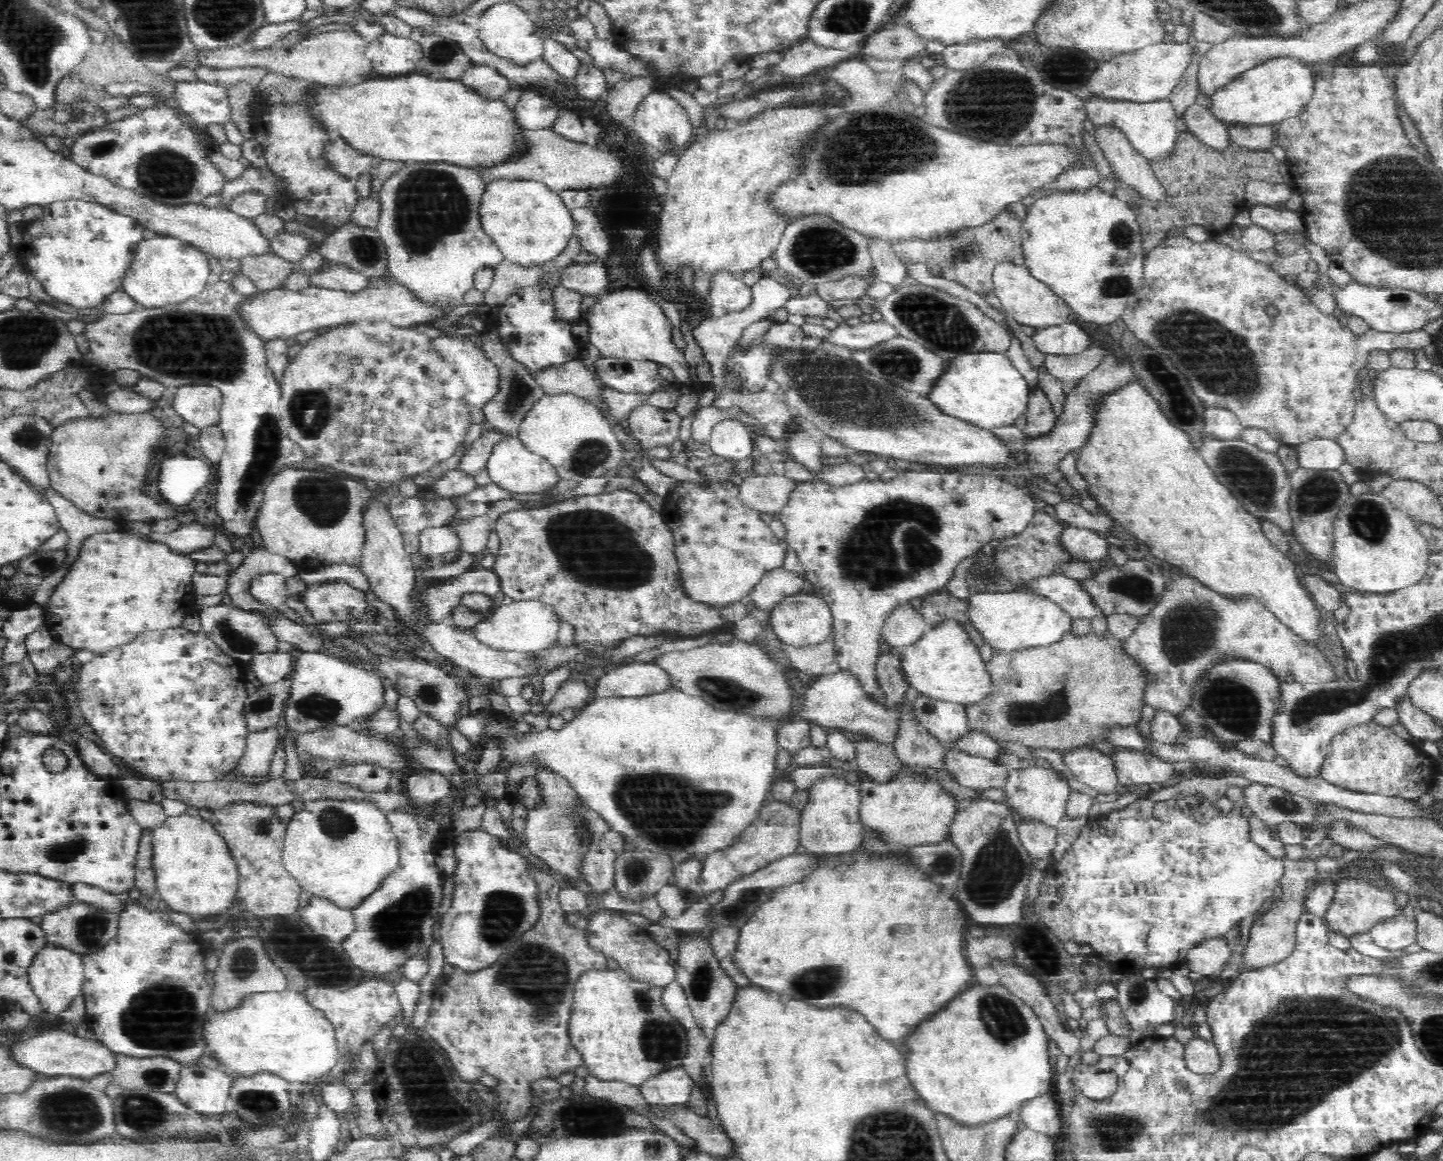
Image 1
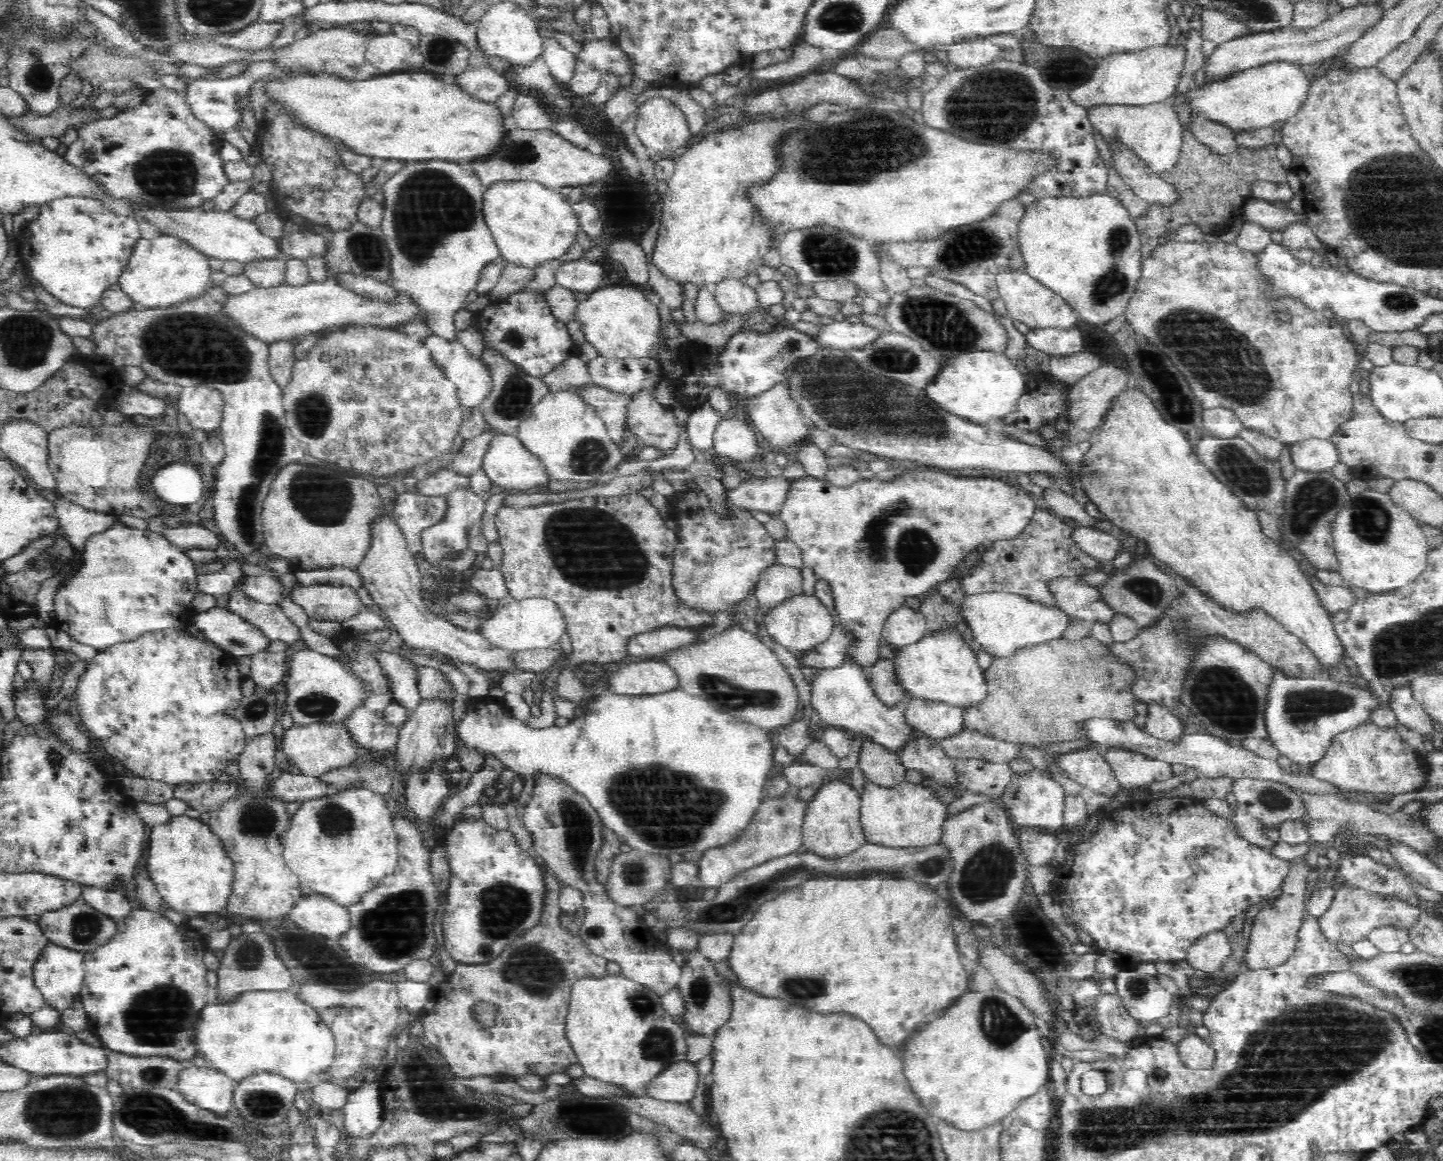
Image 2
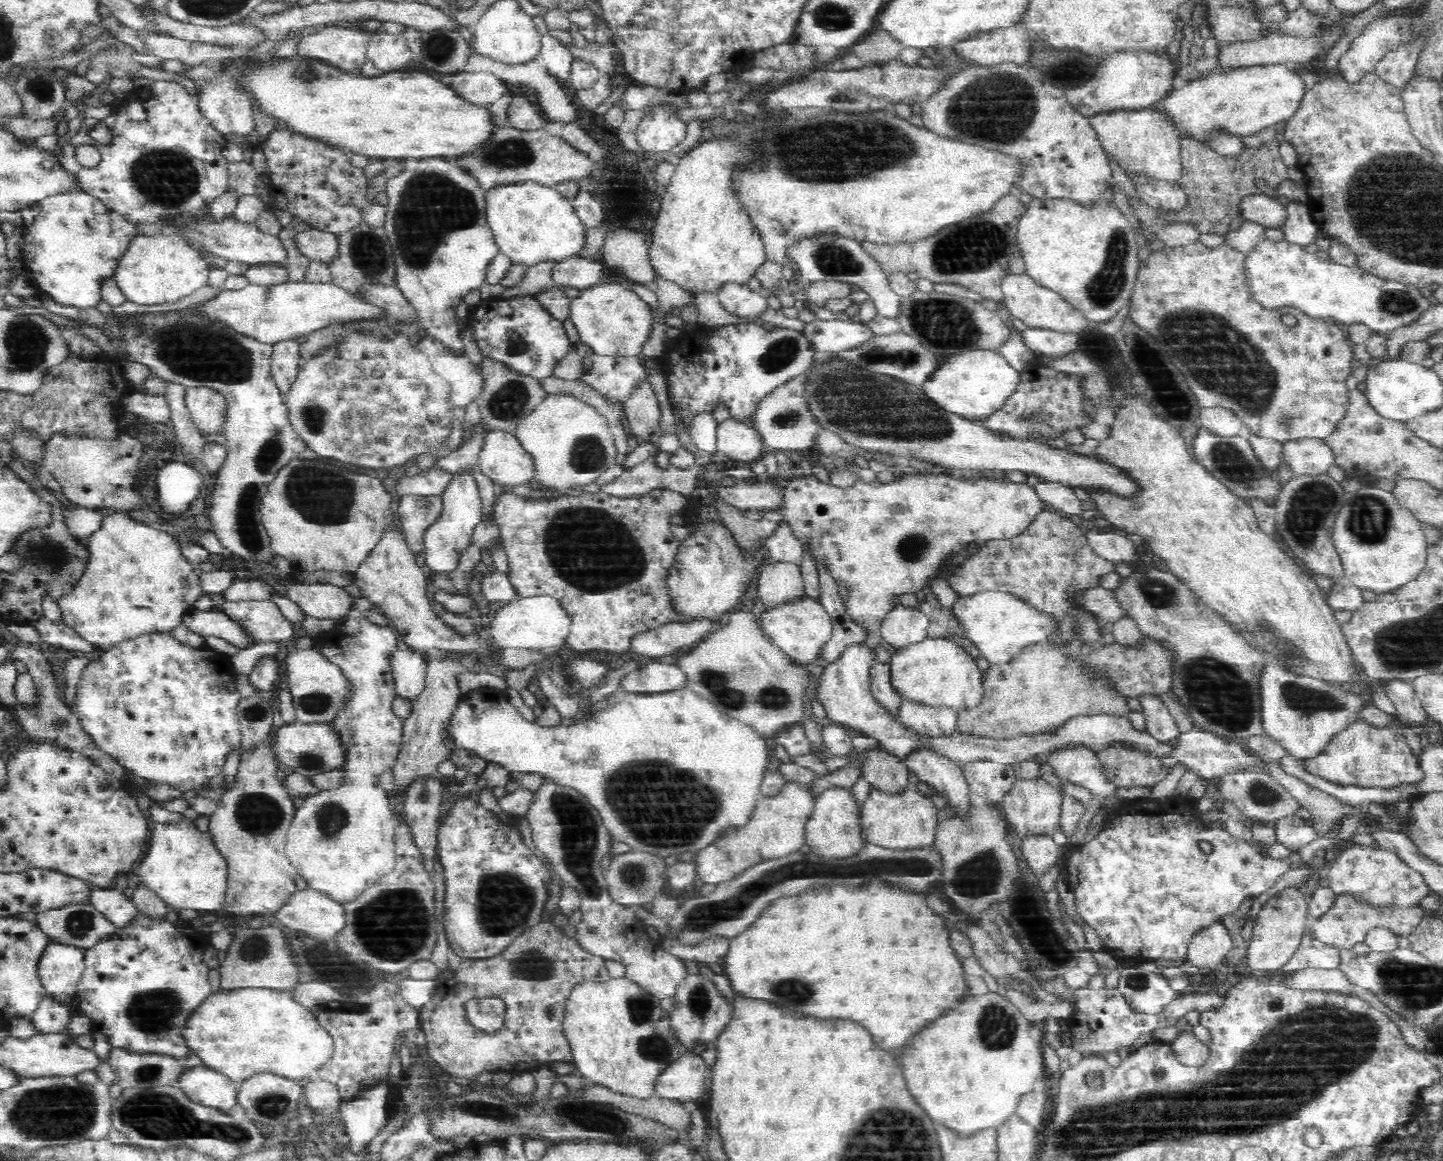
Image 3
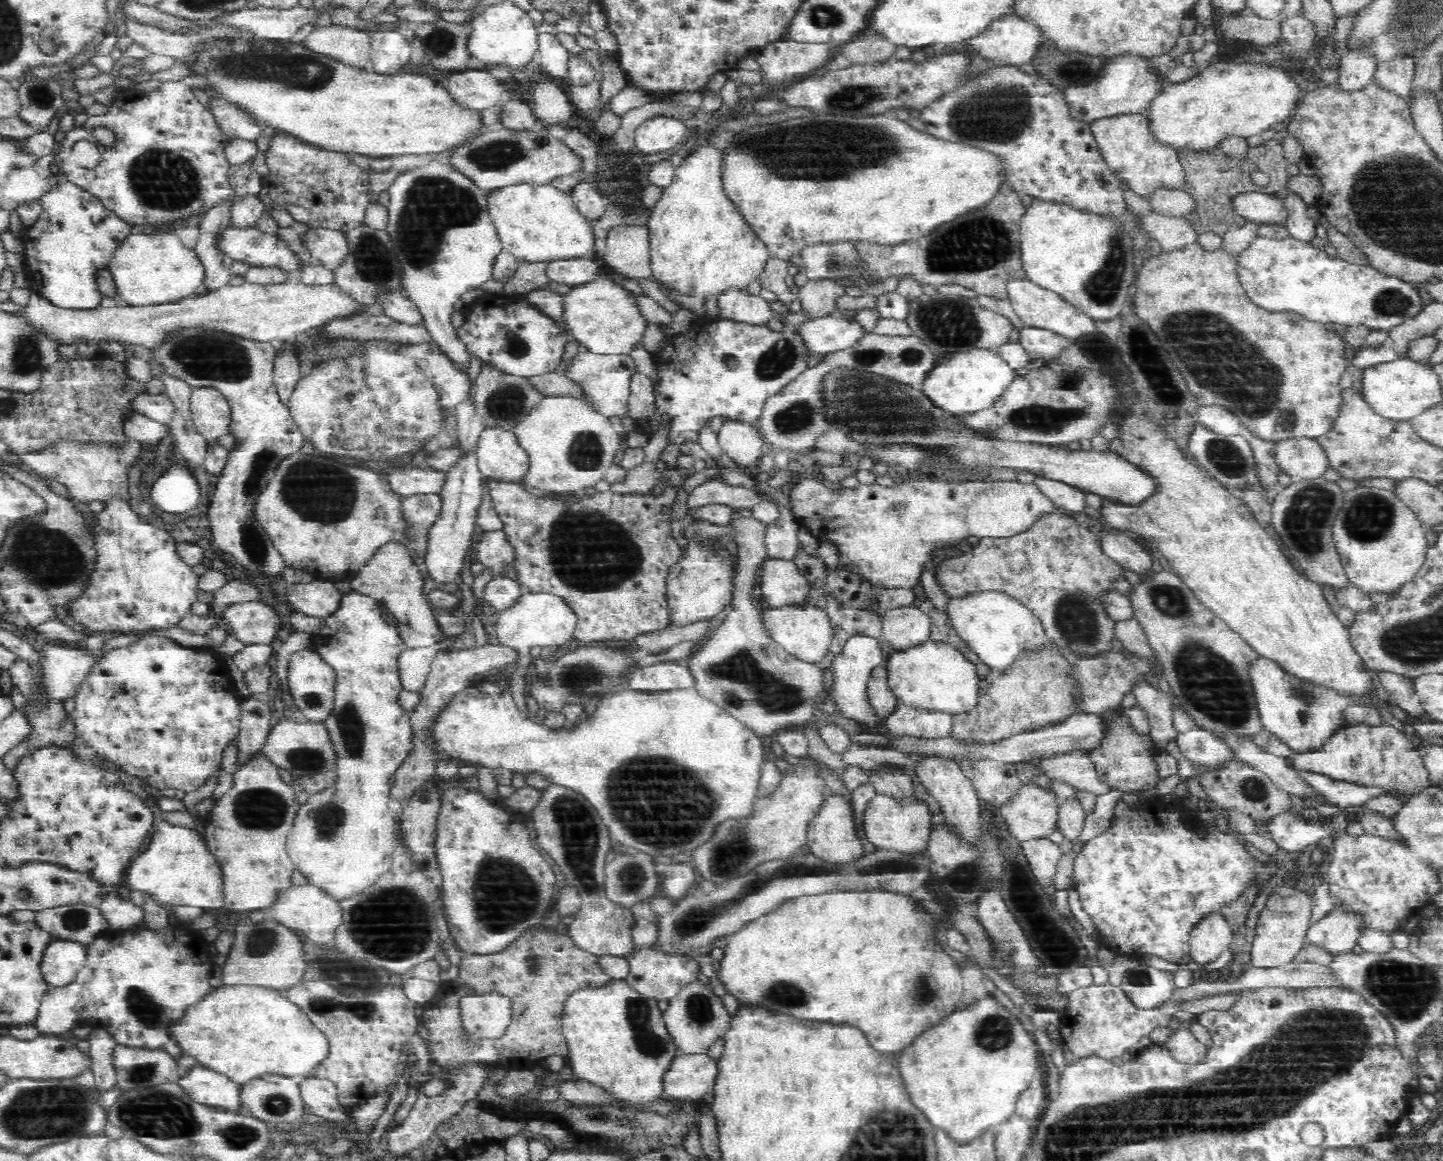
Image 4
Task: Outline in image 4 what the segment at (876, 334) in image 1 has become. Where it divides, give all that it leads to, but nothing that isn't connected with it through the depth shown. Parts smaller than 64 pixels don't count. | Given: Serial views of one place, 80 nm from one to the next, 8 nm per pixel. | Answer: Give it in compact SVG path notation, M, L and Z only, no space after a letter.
M842 314L814 315L797 327L797 331L813 354L824 356L856 346L860 339L870 333L870 330Z

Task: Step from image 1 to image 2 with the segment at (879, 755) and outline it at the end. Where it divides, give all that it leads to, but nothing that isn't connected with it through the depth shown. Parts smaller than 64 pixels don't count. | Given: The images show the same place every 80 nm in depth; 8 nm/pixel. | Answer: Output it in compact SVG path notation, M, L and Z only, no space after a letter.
M871 739L860 746L858 767L865 778L880 785L898 784L904 781L906 772L896 750L890 750Z

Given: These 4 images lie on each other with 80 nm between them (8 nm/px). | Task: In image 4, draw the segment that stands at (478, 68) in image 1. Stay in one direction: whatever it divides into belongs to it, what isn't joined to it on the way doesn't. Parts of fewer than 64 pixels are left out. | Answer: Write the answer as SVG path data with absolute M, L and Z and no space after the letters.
M466 68L461 72L452 72L443 85L460 104L480 111L497 105L506 92L500 80L496 80L490 72L484 72L484 69Z

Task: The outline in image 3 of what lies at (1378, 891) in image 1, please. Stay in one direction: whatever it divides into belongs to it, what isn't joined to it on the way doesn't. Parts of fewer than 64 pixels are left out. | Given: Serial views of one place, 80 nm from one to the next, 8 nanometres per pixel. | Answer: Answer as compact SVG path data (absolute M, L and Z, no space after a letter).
M1343 893L1336 896L1334 905L1324 915L1309 922L1308 929L1318 940L1338 949L1353 948L1354 944L1365 940L1369 930L1378 927L1388 928L1407 937L1427 914L1420 905L1396 907L1396 905L1370 905L1356 897L1354 893Z

